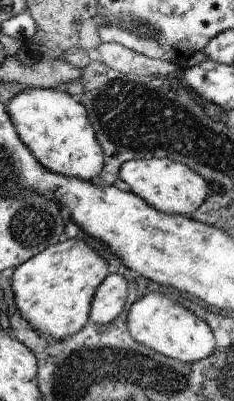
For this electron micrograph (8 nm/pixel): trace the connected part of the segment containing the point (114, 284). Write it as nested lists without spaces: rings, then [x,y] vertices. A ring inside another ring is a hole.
[[[110,274],[99,287],[96,287],[95,297],[91,299],[91,311],[88,313],[91,324],[106,325],[124,311],[128,297],[126,283],[121,274]]]

